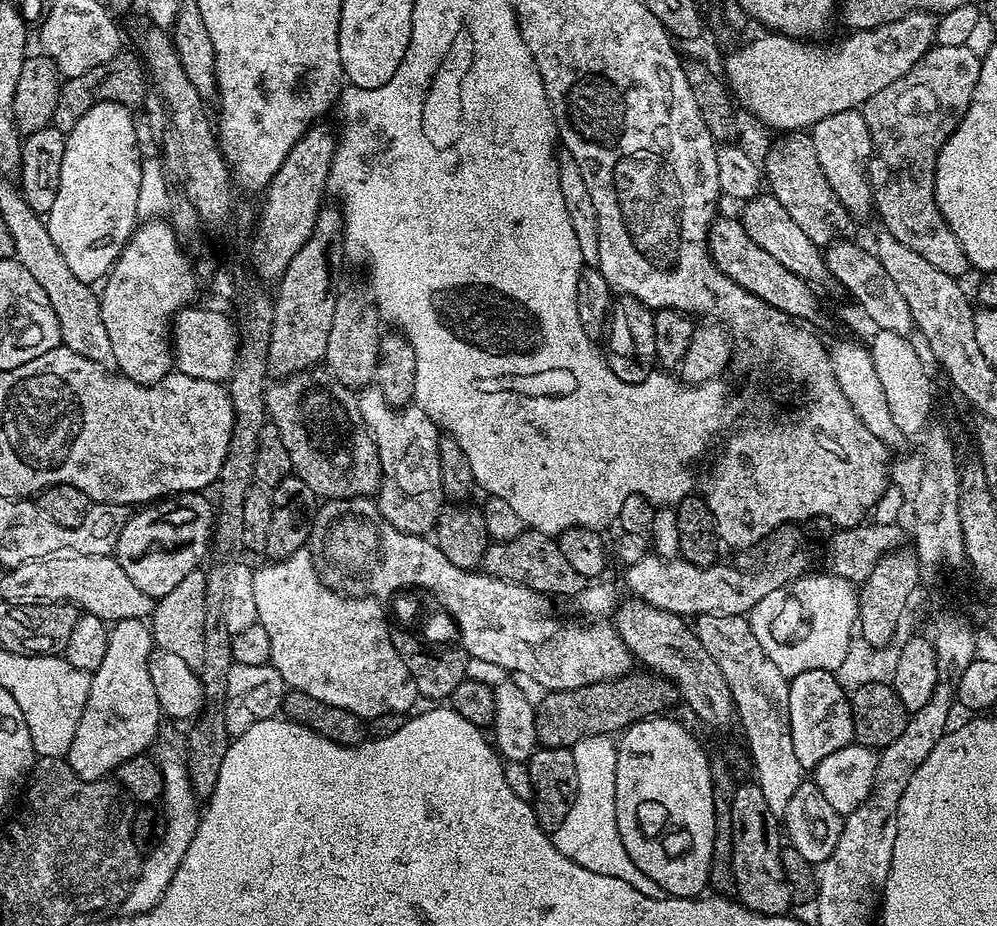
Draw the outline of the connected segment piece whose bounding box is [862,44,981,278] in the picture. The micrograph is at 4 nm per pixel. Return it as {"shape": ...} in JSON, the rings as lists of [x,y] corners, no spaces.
{"shape":[[[936,44],[920,61],[911,68],[898,82],[886,86],[886,90],[878,90],[874,98],[870,98],[864,105],[864,121],[872,135],[872,158],[868,162],[868,183],[872,186],[872,202],[875,215],[880,215],[883,231],[888,232],[902,246],[910,246],[930,266],[938,266],[942,274],[950,274],[957,278],[964,278],[970,272],[970,265],[966,258],[966,250],[962,250],[962,242],[950,230],[945,222],[940,207],[936,204],[936,163],[940,157],[950,134],[962,122],[970,102],[974,98],[974,90],[978,86],[980,77],[981,57],[974,54],[968,45],[942,46]]]}

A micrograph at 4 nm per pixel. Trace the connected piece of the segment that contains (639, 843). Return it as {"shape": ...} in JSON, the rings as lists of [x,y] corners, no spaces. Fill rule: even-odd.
{"shape":[[[663,715],[624,729],[616,746],[616,825],[626,854],[672,898],[696,898],[709,887],[715,820],[709,753],[676,720]]]}

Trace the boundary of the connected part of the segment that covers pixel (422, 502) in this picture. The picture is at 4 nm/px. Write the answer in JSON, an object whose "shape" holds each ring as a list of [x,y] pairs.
{"shape":[[[375,386],[359,389],[360,413],[364,424],[371,432],[378,458],[380,459],[380,487],[376,492],[376,501],[380,513],[392,526],[404,533],[427,535],[436,525],[437,515],[444,506],[444,487],[438,470],[438,442],[442,432],[436,423],[415,402],[404,406],[393,406]]]}

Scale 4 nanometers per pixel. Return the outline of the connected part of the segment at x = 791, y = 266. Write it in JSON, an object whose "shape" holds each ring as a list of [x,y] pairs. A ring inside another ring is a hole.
{"shape":[[[761,194],[747,201],[743,208],[744,213],[739,213],[738,219],[744,225],[746,234],[750,234],[750,238],[754,238],[754,242],[758,242],[762,250],[766,250],[778,262],[782,262],[782,266],[786,266],[788,270],[798,274],[804,280],[817,282],[816,280],[829,279],[828,264],[824,260],[821,245],[810,242],[805,231],[794,222],[794,218],[790,218],[786,206],[782,206],[778,198],[770,194]]]}

